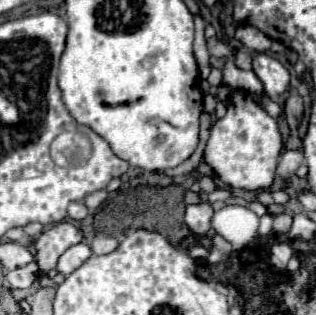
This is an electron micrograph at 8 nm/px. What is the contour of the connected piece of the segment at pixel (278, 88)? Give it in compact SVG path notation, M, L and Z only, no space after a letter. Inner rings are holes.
M256 54L252 60L256 76L262 80L264 90L270 98L278 98L288 90L290 84L290 74L288 70L272 56L268 54Z

